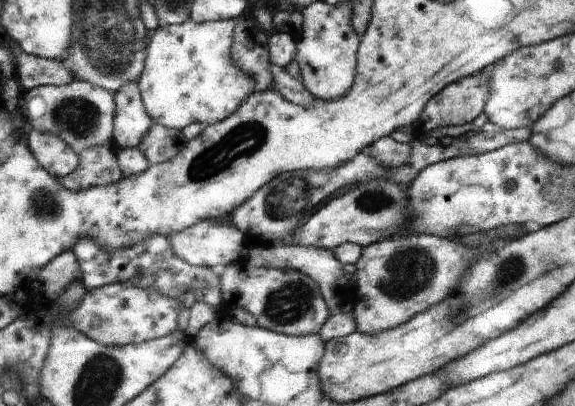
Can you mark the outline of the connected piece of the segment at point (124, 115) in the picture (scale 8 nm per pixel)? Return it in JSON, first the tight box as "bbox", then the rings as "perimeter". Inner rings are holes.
{"bbox":[113,82,153,149],"perimeter":[[[137,82],[122,86],[113,98],[113,146],[115,149],[136,148],[153,124],[145,110]]]}

